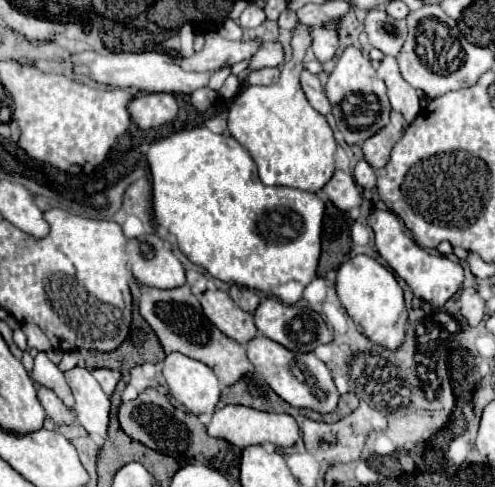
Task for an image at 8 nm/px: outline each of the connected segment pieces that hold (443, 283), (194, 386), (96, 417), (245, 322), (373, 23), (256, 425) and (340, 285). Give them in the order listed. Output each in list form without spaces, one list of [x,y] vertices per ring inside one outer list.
[[[371,211],[367,217],[367,223],[375,231],[375,245],[379,255],[389,263],[389,267],[411,287],[411,291],[421,297],[423,301],[429,301],[433,307],[441,307],[445,301],[449,301],[457,289],[463,283],[463,267],[455,261],[451,261],[445,255],[433,255],[419,247],[413,237],[407,233],[407,229],[401,225],[399,217],[391,211]]]
[[[171,353],[163,361],[163,377],[169,393],[193,415],[215,411],[221,385],[205,363],[183,353]]]
[[[73,367],[65,371],[65,379],[75,397],[77,421],[91,435],[105,439],[107,423],[109,423],[109,409],[111,409],[109,395],[101,389],[97,379],[85,367]]]
[[[205,291],[201,295],[201,307],[207,319],[227,337],[235,339],[237,343],[247,343],[257,335],[257,327],[253,323],[253,315],[239,309],[235,301],[231,301],[229,293],[225,291]]]
[[[369,9],[367,11],[367,17],[365,17],[365,33],[369,35],[369,43],[377,49],[381,49],[385,55],[397,55],[399,49],[403,47],[405,43],[405,37],[407,37],[407,25],[405,21],[399,21],[399,19],[393,19],[389,17],[385,11],[381,9]]]
[[[225,405],[213,413],[211,423],[207,425],[207,431],[211,437],[221,437],[237,447],[247,447],[255,443],[273,443],[277,447],[289,447],[295,445],[299,439],[299,427],[295,417],[287,413],[267,413],[267,411],[257,411],[251,407],[243,405]]]
[[[357,255],[357,267],[353,261],[345,261],[337,269],[335,289],[347,315],[359,325],[359,329],[377,345],[387,349],[397,349],[405,335],[407,309],[403,301],[403,289],[395,275],[369,255]]]

